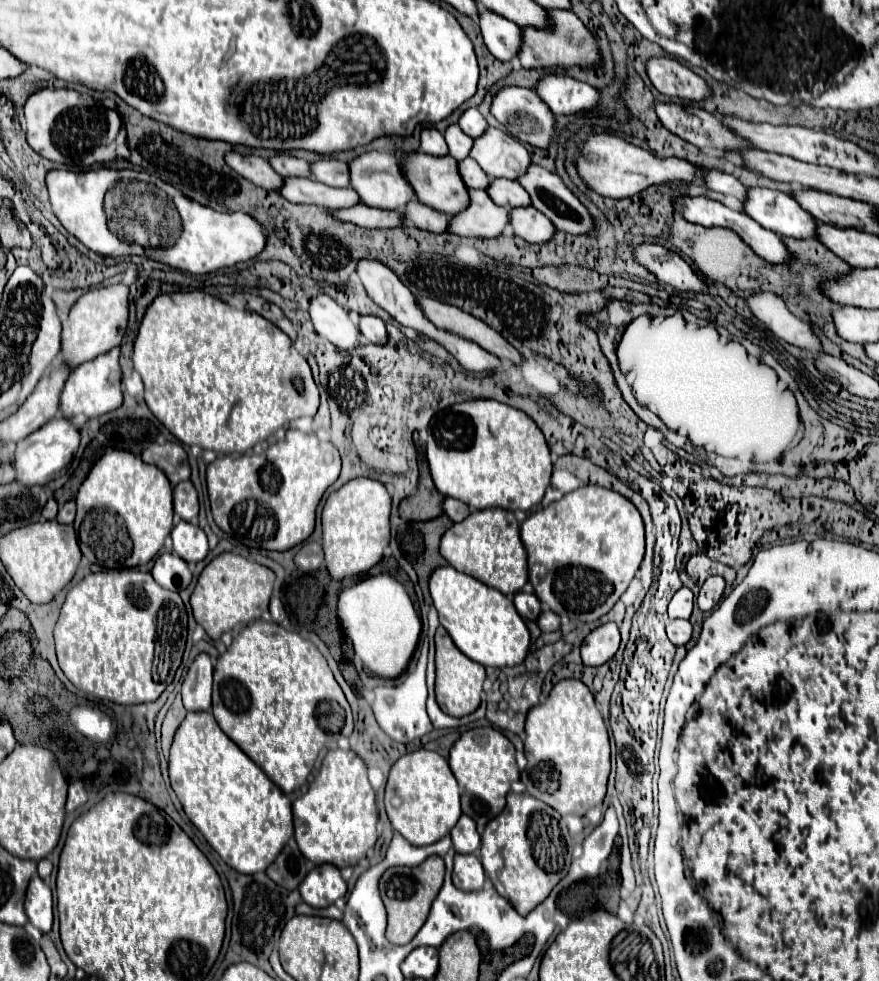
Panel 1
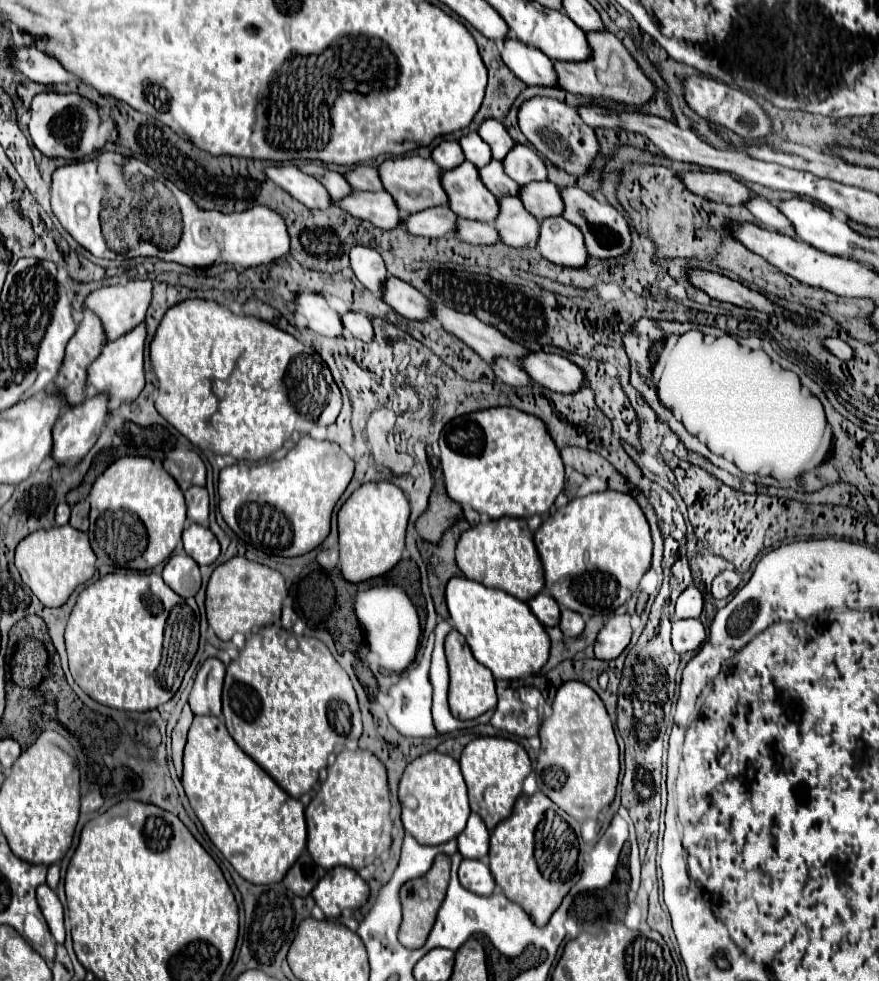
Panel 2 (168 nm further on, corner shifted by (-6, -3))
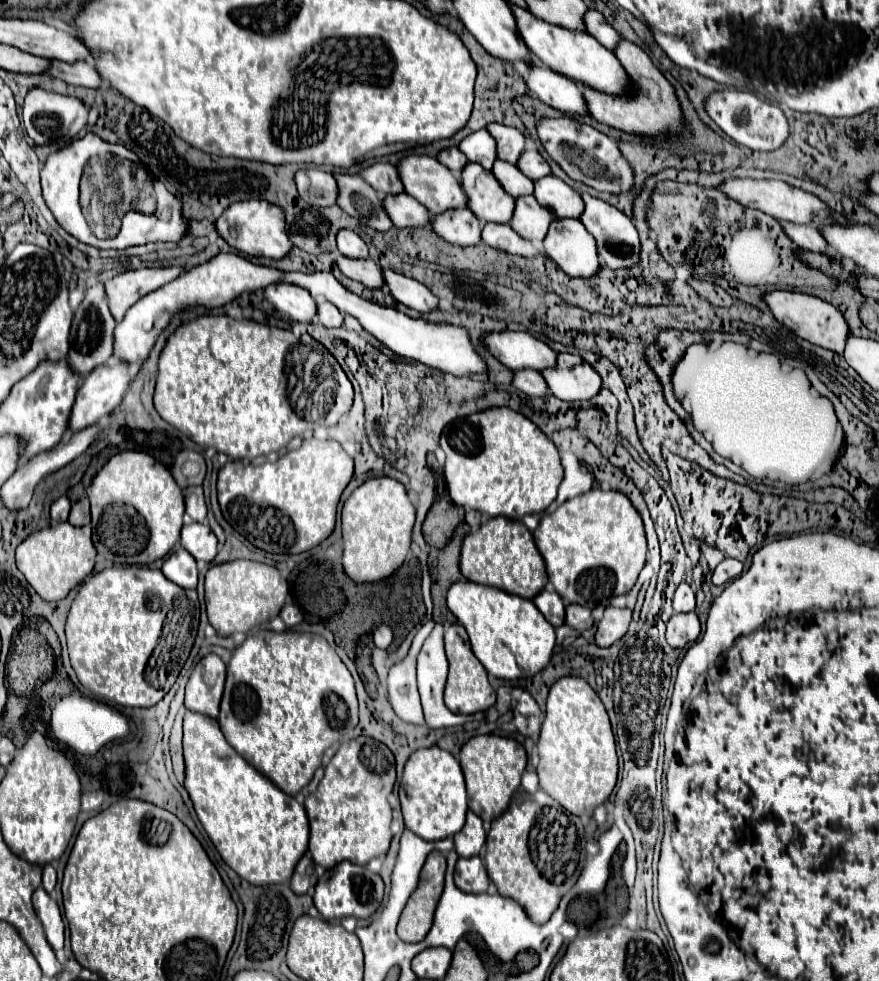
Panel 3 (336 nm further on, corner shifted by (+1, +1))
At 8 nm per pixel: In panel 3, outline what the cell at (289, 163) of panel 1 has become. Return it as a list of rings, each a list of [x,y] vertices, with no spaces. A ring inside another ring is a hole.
[[[334,175],[340,187],[338,205],[348,215],[360,219],[364,225],[376,231],[392,229],[392,221],[384,211],[380,195],[360,175]]]

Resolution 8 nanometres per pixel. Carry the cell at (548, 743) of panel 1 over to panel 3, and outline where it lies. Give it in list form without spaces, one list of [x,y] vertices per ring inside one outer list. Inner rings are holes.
[[[580,677],[558,679],[548,693],[546,719],[538,739],[540,787],[572,815],[592,815],[602,805],[618,777],[618,757],[608,713],[596,691]]]

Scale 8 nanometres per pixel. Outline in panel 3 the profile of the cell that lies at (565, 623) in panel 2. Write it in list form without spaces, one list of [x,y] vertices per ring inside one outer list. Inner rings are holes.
[[[566,605],[566,625],[578,629],[578,631],[586,631],[594,625],[594,619],[592,619],[592,613],[588,607],[582,607],[582,605]]]

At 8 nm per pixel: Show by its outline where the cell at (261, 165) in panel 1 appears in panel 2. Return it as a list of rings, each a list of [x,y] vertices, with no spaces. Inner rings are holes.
[[[295,165],[267,167],[265,175],[309,209],[325,209],[331,205],[327,189],[317,179],[301,173]]]

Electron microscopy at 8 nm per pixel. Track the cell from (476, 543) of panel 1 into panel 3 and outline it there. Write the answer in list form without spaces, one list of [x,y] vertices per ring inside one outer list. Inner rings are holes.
[[[492,517],[480,525],[476,533],[466,535],[462,545],[460,571],[474,583],[498,587],[524,599],[534,599],[548,583],[544,559],[534,543],[532,533],[522,521],[512,521],[506,517]]]

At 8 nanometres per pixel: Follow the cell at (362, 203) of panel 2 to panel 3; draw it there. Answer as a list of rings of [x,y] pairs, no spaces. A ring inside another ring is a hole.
[[[400,193],[394,197],[386,195],[384,207],[394,227],[426,227],[432,221],[430,211],[422,203],[416,203],[416,199],[412,199],[406,193]]]

